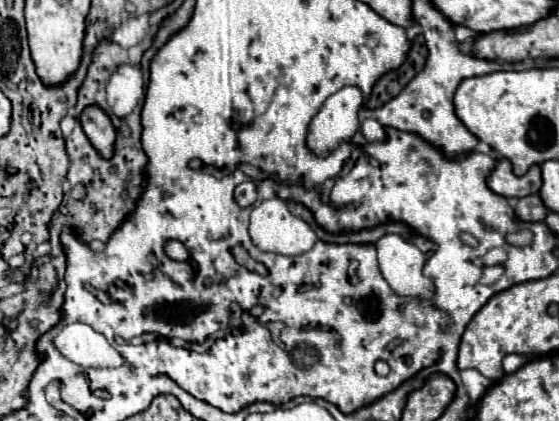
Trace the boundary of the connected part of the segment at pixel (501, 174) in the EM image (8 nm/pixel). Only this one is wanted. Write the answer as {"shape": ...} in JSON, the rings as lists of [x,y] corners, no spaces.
{"shape":[[[501,158],[493,170],[493,174],[487,178],[489,188],[505,198],[523,198],[529,194],[537,194],[541,188],[541,170],[539,166],[531,166],[525,176],[515,176],[511,162],[507,158]]]}

